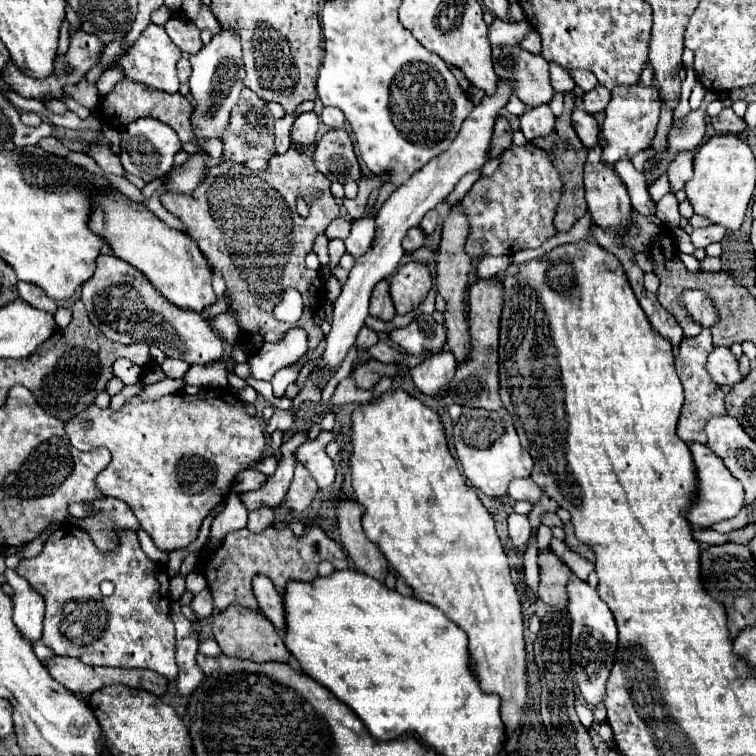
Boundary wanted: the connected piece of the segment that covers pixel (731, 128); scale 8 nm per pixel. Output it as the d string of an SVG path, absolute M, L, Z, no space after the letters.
M724 109L720 115L712 117L712 127L714 127L714 131L718 131L718 133L734 133L734 135L738 135L738 133L742 133L748 125L746 125L746 121L740 119L732 109Z

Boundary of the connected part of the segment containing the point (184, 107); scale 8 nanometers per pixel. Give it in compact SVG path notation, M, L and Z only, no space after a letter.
M122 79L120 83L114 85L114 89L112 89L108 95L104 95L104 97L100 99L100 107L102 107L104 119L106 119L112 127L116 127L116 129L124 129L130 121L140 119L140 117L154 117L154 119L158 119L158 121L170 125L170 127L178 133L178 137L180 137L182 143L198 143L198 145L202 145L202 149L204 149L208 155L212 155L212 157L216 157L216 159L222 157L222 141L220 141L220 139L198 139L198 137L196 137L196 133L194 133L194 129L192 129L192 125L190 125L192 107L190 107L190 103L188 103L180 93L172 93L172 95L170 95L170 93L164 93L164 91L156 91L156 89L152 89L152 87L146 87L146 85L138 83L138 81Z

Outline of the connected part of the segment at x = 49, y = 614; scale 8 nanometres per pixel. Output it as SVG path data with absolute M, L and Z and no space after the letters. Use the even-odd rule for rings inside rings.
M66 523L50 533L44 543L44 549L34 559L22 559L16 567L16 573L24 577L36 593L42 593L46 603L44 615L44 631L42 643L50 647L56 655L76 657L88 665L100 667L136 667L136 669L150 669L162 675L168 683L178 677L178 665L174 663L174 623L170 619L170 595L164 569L146 557L140 549L138 537L134 531L120 531L118 533L120 545L108 553L100 551L90 535L80 527ZM108 579L116 585L110 597L100 593L100 583Z

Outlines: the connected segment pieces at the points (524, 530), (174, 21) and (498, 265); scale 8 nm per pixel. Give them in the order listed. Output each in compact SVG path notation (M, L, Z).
M510 513L508 517L508 531L510 531L510 539L514 543L514 547L524 547L530 539L530 521L526 515L518 515L518 513Z
M172 15L170 21L164 25L164 29L170 35L172 43L180 47L180 51L194 55L202 49L200 29L192 21L184 19L182 15Z
M486 255L486 257L480 257L480 259L478 259L474 273L476 273L478 277L482 277L482 279L488 279L488 277L498 275L498 271L500 271L500 273L506 271L508 265L510 265L508 257L490 257L490 255Z

